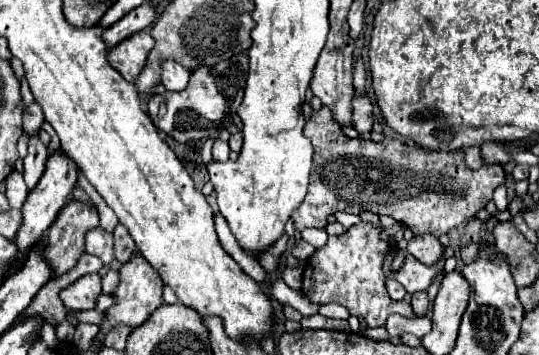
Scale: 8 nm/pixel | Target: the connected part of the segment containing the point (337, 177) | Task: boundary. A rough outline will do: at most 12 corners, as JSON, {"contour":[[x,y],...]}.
{"contour":[[325,106],[295,230],[339,210],[415,236],[473,220],[505,184],[461,150],[351,140]]}

